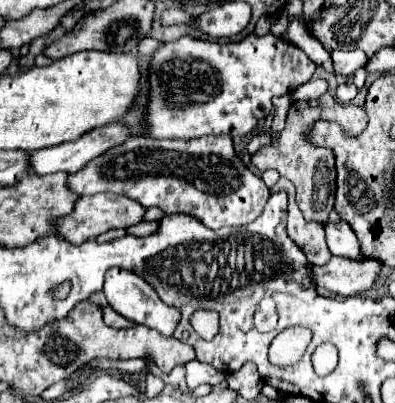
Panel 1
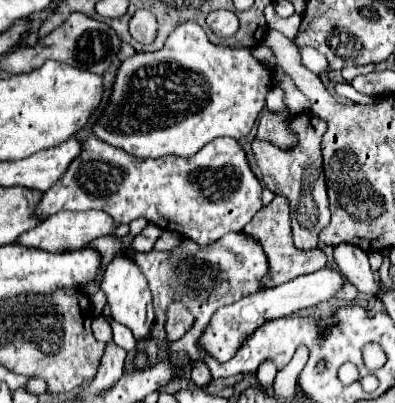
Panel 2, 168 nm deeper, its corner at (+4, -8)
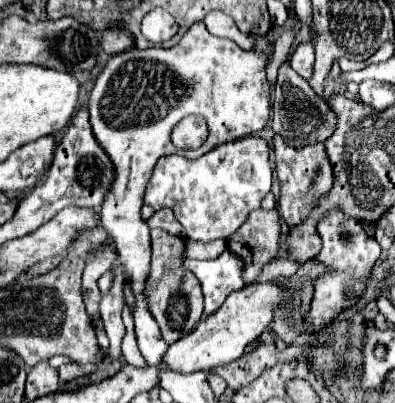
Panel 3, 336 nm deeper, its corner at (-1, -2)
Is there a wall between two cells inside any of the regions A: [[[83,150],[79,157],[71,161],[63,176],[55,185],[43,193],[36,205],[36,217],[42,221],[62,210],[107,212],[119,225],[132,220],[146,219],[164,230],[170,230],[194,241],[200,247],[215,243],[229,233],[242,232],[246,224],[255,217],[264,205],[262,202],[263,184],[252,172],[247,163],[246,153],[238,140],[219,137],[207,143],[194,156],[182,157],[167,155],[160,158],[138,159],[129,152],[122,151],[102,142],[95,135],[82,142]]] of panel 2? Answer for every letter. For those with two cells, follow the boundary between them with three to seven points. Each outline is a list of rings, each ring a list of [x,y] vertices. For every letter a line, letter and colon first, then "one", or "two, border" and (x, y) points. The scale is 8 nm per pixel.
A: one

